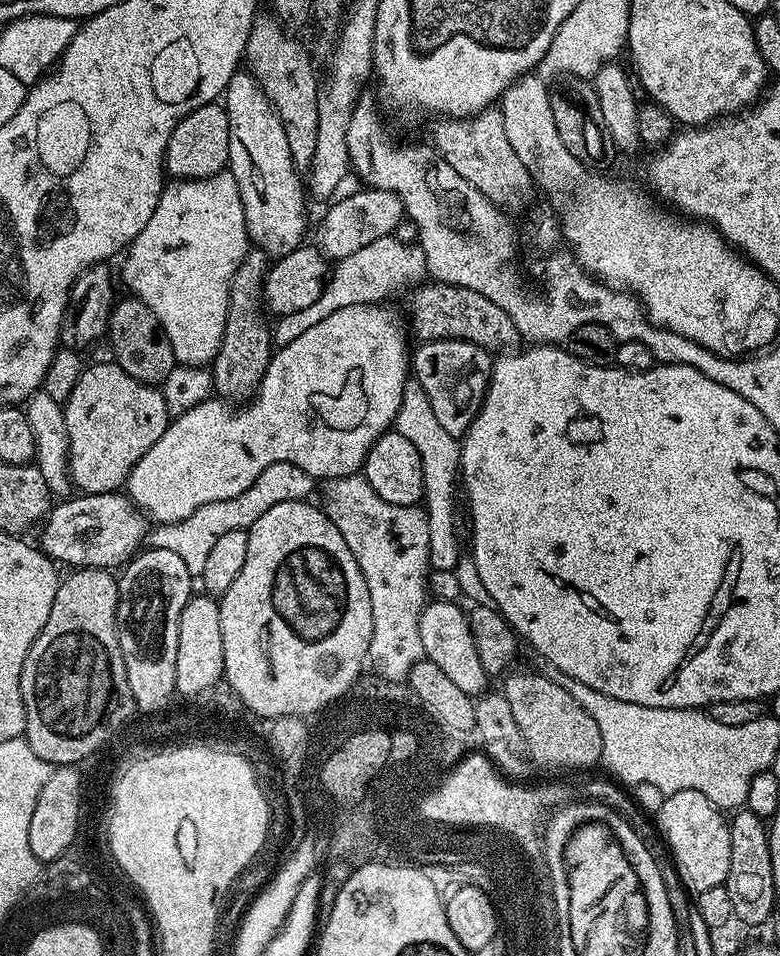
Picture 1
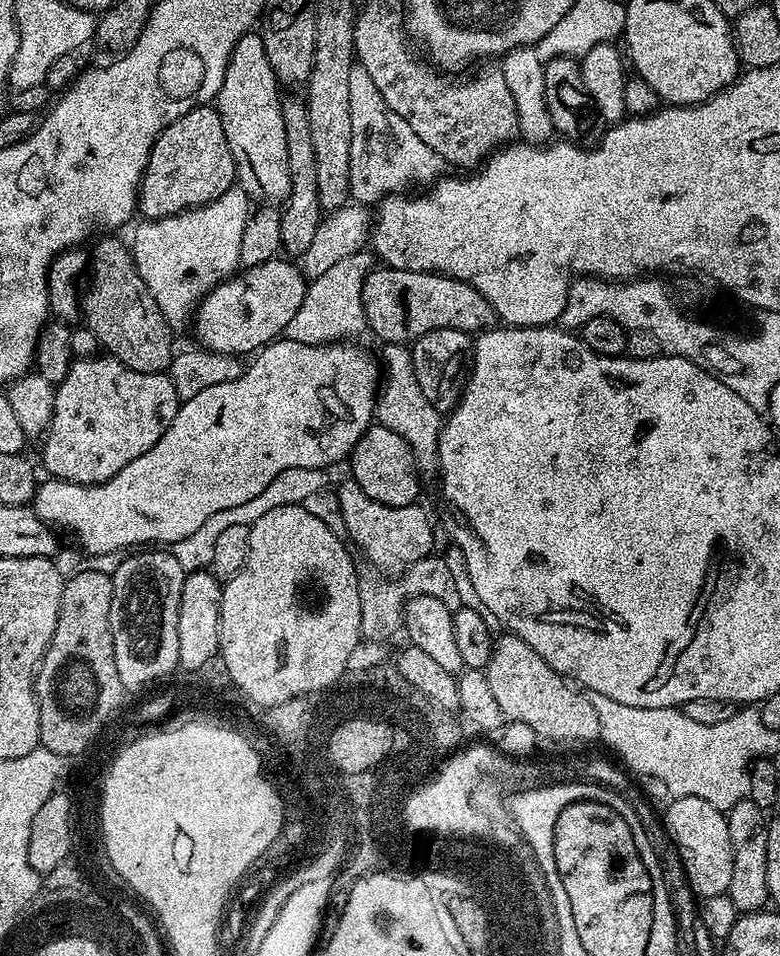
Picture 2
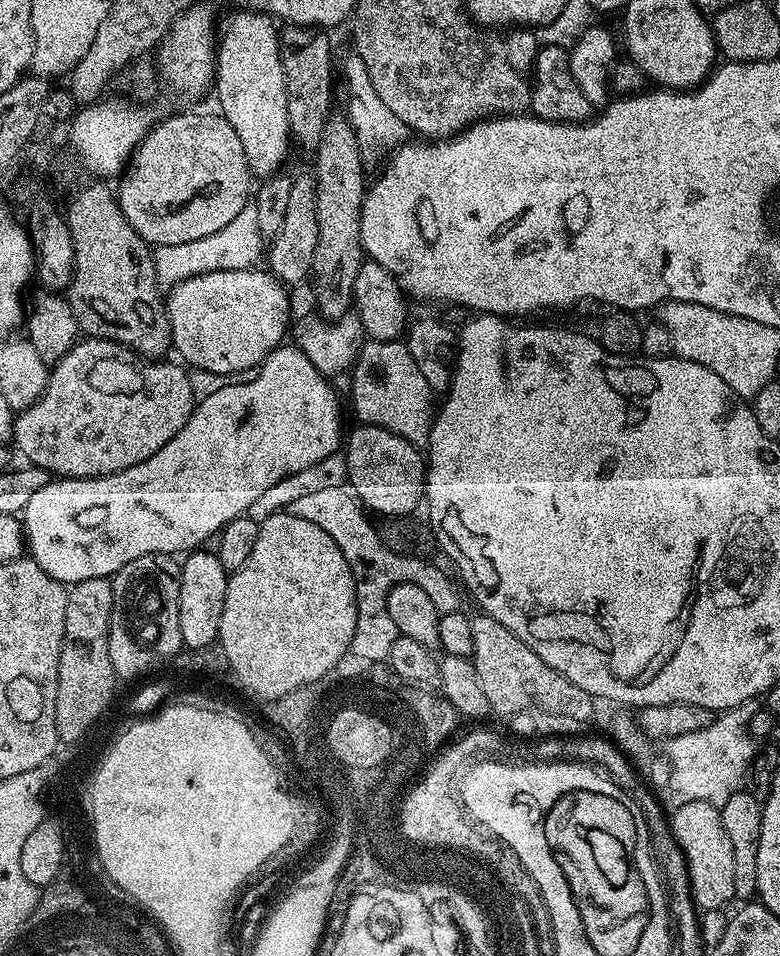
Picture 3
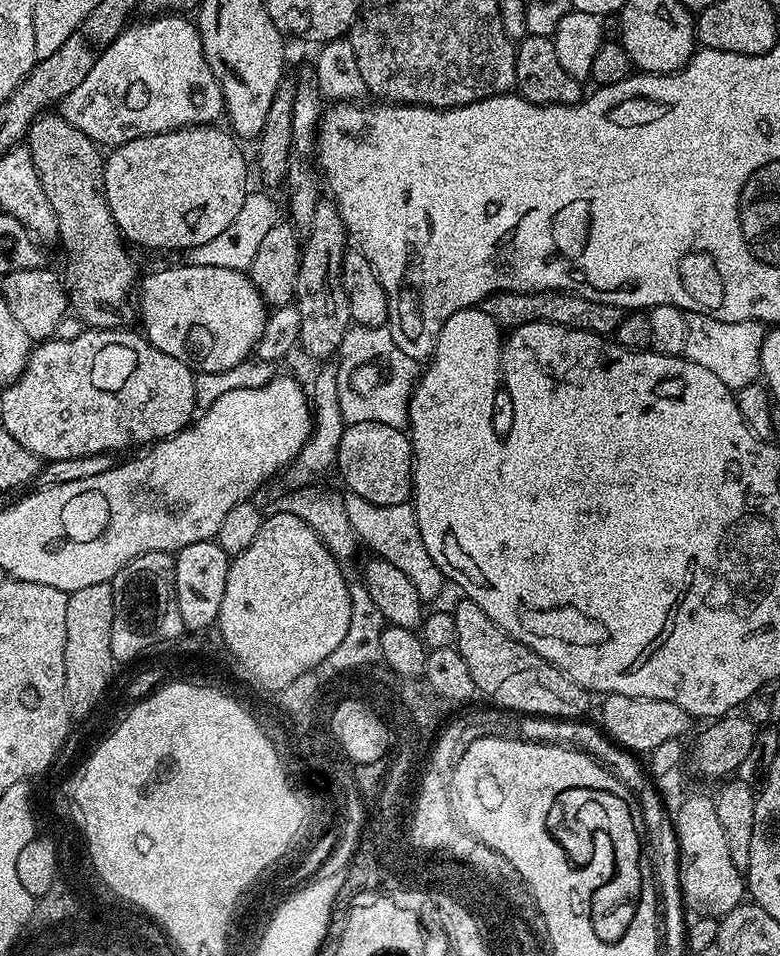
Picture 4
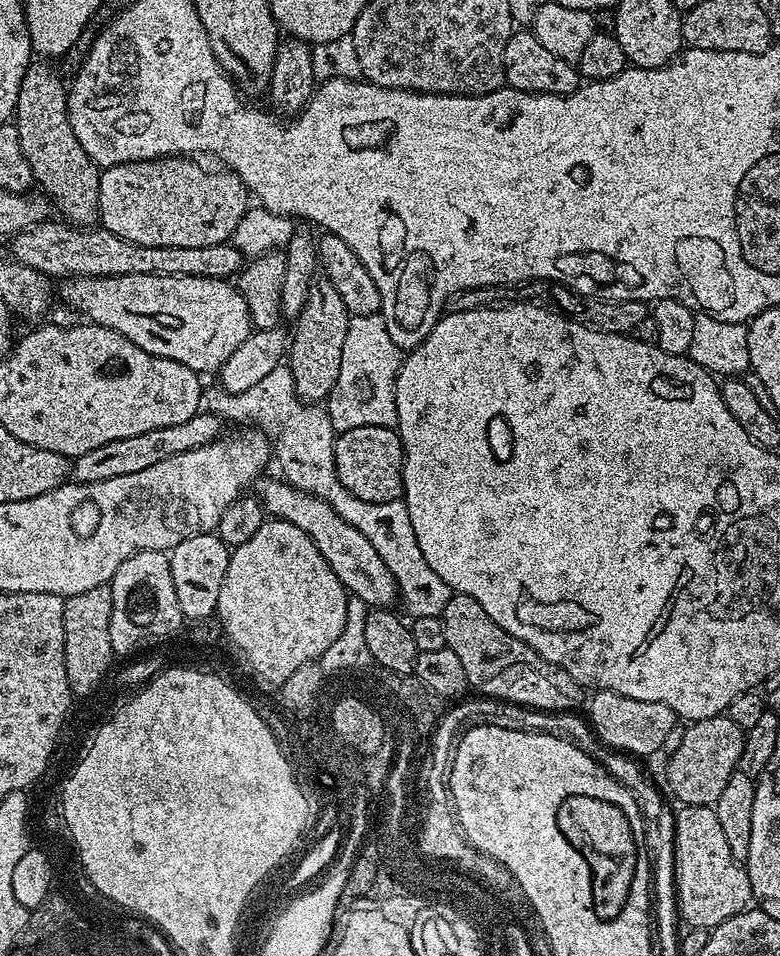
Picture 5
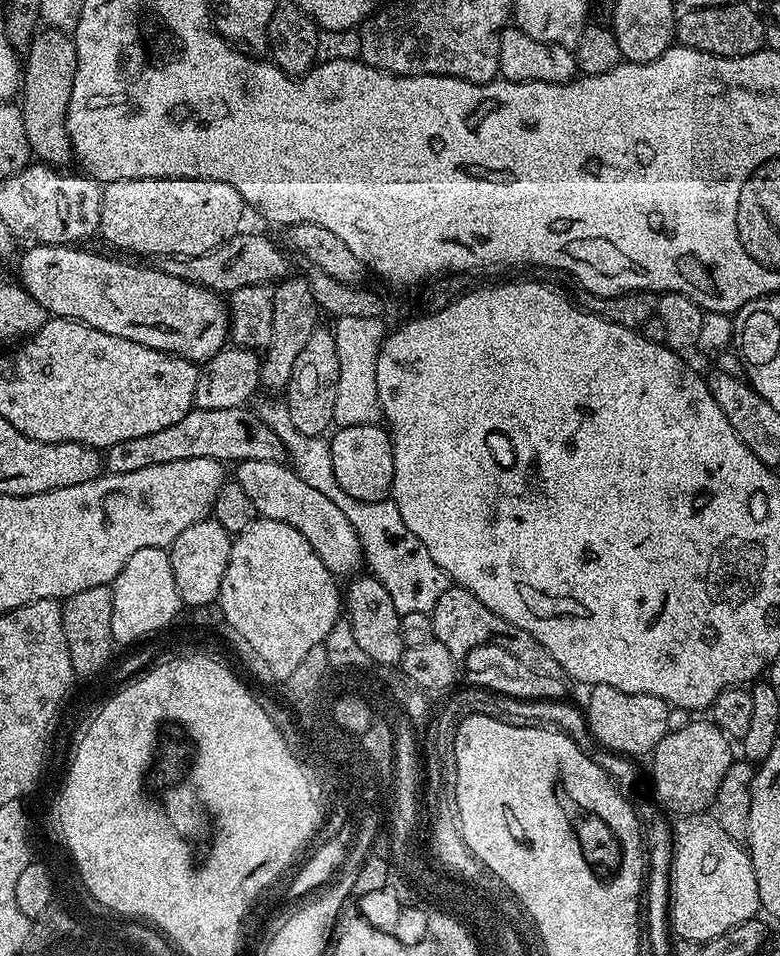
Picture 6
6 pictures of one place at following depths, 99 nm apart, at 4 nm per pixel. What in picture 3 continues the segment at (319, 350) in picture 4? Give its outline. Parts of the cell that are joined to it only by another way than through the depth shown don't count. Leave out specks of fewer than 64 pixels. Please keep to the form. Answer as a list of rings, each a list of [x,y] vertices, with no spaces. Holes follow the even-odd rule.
[[[333,115],[322,130],[322,138],[318,142],[314,159],[314,179],[316,181],[316,217],[318,218],[318,246],[314,250],[311,275],[314,277],[316,307],[325,321],[337,321],[345,316],[353,307],[352,287],[366,253],[360,245],[360,211],[366,191],[364,168],[360,165],[362,149],[354,130],[343,115]]]

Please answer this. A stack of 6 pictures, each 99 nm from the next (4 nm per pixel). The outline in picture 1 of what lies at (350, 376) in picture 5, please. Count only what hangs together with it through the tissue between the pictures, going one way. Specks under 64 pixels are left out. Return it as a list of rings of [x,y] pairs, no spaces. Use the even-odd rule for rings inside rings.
[[[409,382],[404,386],[402,406],[398,406],[394,430],[402,434],[402,438],[410,438],[410,442],[414,442],[414,450],[418,450],[418,458],[422,458],[422,507],[427,515],[426,523],[430,534],[428,567],[432,572],[456,572],[456,563],[460,560],[460,552],[456,549],[456,492],[458,496],[460,440],[446,434],[433,413],[427,392],[415,382]]]

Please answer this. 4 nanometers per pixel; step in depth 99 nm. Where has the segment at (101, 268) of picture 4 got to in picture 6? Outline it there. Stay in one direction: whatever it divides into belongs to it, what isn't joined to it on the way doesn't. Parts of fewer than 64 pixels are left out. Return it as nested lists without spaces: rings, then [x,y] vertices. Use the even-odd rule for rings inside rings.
[[[45,27],[37,31],[22,60],[22,87],[18,92],[18,103],[26,126],[26,138],[33,157],[49,166],[68,166],[74,160],[68,113],[72,106],[74,74],[79,67],[75,39],[58,28]]]

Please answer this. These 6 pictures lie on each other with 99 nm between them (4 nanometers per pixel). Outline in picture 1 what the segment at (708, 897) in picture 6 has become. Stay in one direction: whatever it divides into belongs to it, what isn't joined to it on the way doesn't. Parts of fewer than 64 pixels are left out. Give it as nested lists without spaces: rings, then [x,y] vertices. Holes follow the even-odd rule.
[[[678,790],[667,793],[662,808],[654,815],[659,839],[678,870],[678,878],[689,893],[724,886],[730,874],[730,830],[725,813],[698,790]]]

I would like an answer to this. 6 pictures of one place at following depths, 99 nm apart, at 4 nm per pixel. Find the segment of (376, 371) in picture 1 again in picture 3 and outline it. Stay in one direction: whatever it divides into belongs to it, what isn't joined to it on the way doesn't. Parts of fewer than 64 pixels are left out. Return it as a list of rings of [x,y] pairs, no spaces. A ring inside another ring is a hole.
[[[295,346],[275,348],[264,359],[264,363],[259,365],[256,374],[257,376],[253,380],[248,380],[245,384],[224,382],[221,383],[220,387],[212,389],[205,400],[199,401],[193,407],[192,415],[188,417],[182,428],[166,442],[166,446],[162,446],[162,450],[158,450],[150,458],[146,458],[126,470],[115,472],[109,476],[54,478],[49,484],[42,486],[42,490],[38,490],[34,494],[34,498],[30,498],[30,502],[26,502],[22,513],[26,552],[31,560],[38,566],[42,566],[42,570],[46,570],[46,574],[50,574],[50,578],[54,578],[59,584],[71,586],[77,584],[79,580],[102,578],[103,576],[111,578],[115,576],[119,568],[126,566],[126,562],[132,562],[134,558],[142,558],[142,554],[150,554],[151,552],[167,552],[169,554],[180,552],[179,554],[184,554],[189,550],[199,549],[203,545],[200,544],[203,540],[219,533],[220,529],[229,524],[235,516],[245,515],[254,500],[264,490],[269,489],[280,479],[320,462],[322,458],[326,458],[329,453],[335,451],[341,445],[340,400],[336,397],[335,390],[328,385],[328,380],[324,377],[327,375],[312,364],[303,350]]]

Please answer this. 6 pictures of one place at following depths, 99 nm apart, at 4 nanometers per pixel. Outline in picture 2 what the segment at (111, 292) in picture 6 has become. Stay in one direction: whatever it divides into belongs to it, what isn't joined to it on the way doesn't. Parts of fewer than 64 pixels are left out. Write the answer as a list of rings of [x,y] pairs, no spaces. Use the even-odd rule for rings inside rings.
[[[280,259],[267,260],[243,274],[220,281],[200,301],[194,312],[194,324],[196,322],[196,340],[205,348],[205,353],[244,358],[240,356],[259,352],[283,333],[290,318],[302,306],[309,281],[291,259]]]

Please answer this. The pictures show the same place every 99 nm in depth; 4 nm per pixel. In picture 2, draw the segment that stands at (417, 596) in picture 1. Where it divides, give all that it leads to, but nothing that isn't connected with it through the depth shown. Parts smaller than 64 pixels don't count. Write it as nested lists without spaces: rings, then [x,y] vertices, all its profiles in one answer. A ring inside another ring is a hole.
[[[351,478],[345,480],[336,488],[345,533],[350,534],[373,567],[384,574],[399,574],[422,557],[431,555],[434,532],[427,514],[420,508],[421,505],[386,506],[375,502],[368,494],[363,493],[356,480]]]

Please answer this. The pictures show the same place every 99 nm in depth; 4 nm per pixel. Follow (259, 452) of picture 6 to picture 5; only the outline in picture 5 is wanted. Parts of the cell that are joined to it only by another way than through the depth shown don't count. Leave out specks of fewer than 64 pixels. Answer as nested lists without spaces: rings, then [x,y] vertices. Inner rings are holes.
[[[201,410],[196,415],[186,418],[186,422],[178,422],[178,426],[158,426],[158,430],[146,430],[146,434],[133,434],[131,438],[114,438],[114,442],[106,442],[106,446],[97,446],[94,450],[86,450],[86,454],[75,457],[70,464],[70,476],[77,484],[90,482],[106,482],[106,478],[123,478],[126,474],[138,474],[138,470],[146,470],[154,466],[154,462],[162,462],[186,450],[194,450],[198,446],[209,444],[221,435],[222,421],[210,411]]]

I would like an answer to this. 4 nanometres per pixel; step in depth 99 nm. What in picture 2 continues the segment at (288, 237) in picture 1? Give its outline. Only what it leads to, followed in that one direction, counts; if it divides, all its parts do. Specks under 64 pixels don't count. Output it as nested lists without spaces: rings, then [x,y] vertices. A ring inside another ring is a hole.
[[[258,34],[242,37],[230,54],[230,62],[226,66],[226,74],[222,78],[222,86],[216,95],[214,107],[222,118],[226,142],[230,142],[230,154],[236,167],[238,187],[252,202],[283,202],[288,198],[290,170],[286,166],[286,126],[280,109],[282,103],[280,92],[282,93],[282,88],[270,66],[270,58],[266,58],[263,38]]]

